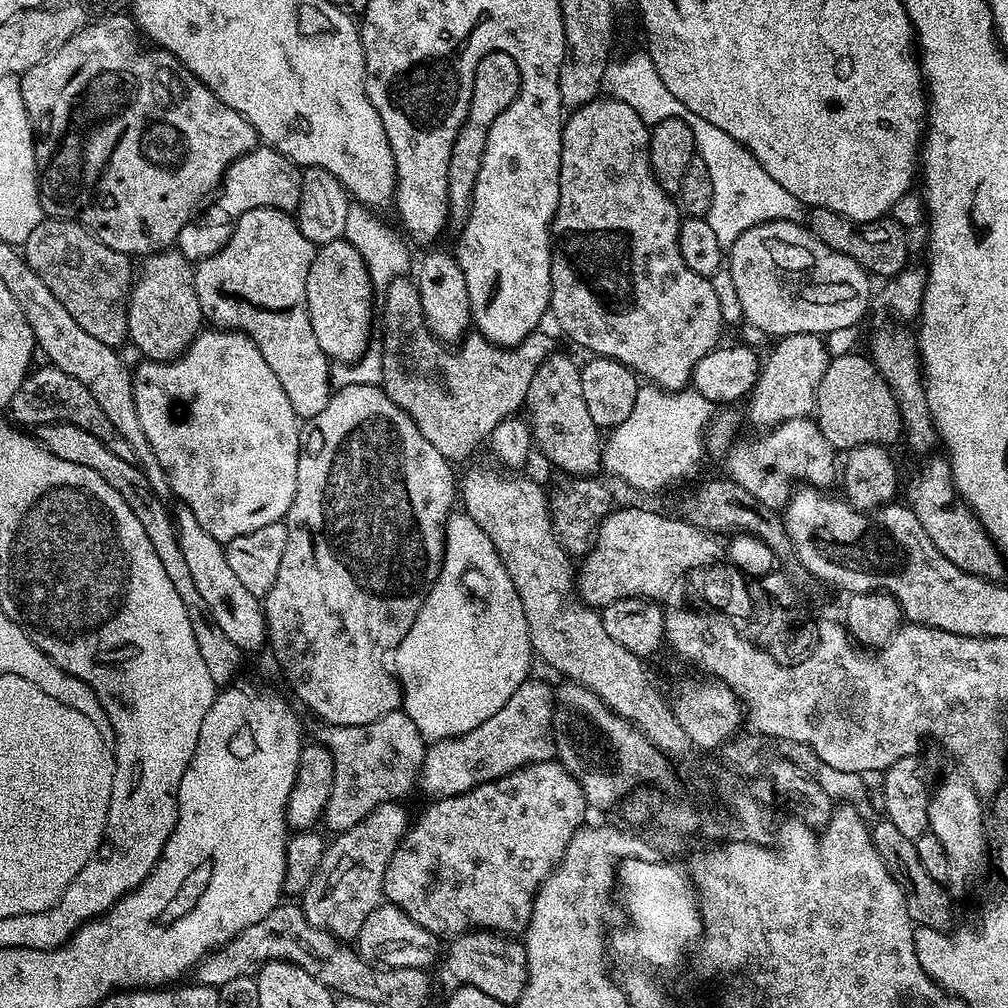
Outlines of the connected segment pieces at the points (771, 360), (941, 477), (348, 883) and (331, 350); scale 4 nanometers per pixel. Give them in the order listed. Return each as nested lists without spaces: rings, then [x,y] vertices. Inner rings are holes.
[[[815,332],[782,336],[775,341],[772,353],[763,357],[760,377],[747,397],[748,420],[760,430],[771,430],[776,425],[799,416],[807,417],[816,402],[816,387],[826,372],[830,355],[825,341]]]
[[[943,459],[928,460],[921,466],[920,473],[908,484],[906,504],[916,515],[918,522],[922,522],[922,530],[930,538],[933,546],[950,562],[954,562],[954,566],[991,582],[1001,579],[999,576],[1004,572],[1004,564],[1000,561],[1001,553],[971,508],[957,496],[949,469]]]
[[[400,802],[380,803],[356,825],[341,831],[335,837],[337,840],[325,847],[322,862],[302,894],[306,918],[337,940],[355,941],[362,922],[366,922],[368,915],[382,902],[386,866],[410,827],[410,815],[402,805]]]
[[[341,238],[317,247],[306,278],[306,302],[314,338],[318,338],[318,346],[333,361],[355,362],[367,350],[373,339],[372,295],[374,289],[366,262],[348,240]]]

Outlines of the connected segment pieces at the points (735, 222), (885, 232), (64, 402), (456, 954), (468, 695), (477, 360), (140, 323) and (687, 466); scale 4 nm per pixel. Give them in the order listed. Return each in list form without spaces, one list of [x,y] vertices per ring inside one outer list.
[[[684,112],[682,119],[690,126],[690,130],[694,134],[698,158],[708,167],[710,182],[714,182],[714,194],[706,219],[714,229],[714,235],[718,237],[720,248],[731,249],[734,241],[742,238],[742,234],[746,234],[746,230],[750,230],[762,222],[771,220],[800,222],[805,219],[805,205],[801,204],[798,198],[794,198],[794,194],[790,194],[790,190],[778,186],[778,182],[774,182],[774,178],[770,178],[770,174],[766,174],[766,170],[762,170],[758,158],[754,158],[754,154],[750,154],[750,150],[746,150],[738,141],[730,138],[730,134],[726,134],[726,130],[718,130],[718,126],[706,122],[706,118],[693,112]]]
[[[814,208],[807,213],[806,227],[814,234],[814,238],[818,238],[818,242],[830,246],[830,250],[834,250],[844,260],[858,262],[873,277],[896,276],[909,263],[908,248],[904,245],[905,229],[891,218],[858,222],[840,216],[829,208]]]
[[[51,366],[43,367],[29,371],[22,386],[18,386],[18,390],[14,390],[14,398],[10,405],[10,413],[12,412],[13,416],[11,419],[20,426],[28,426],[24,424],[82,426],[82,430],[90,430],[90,434],[94,434],[94,438],[98,438],[107,448],[114,450],[114,454],[118,454],[118,458],[132,460],[130,442],[126,442],[126,438],[122,438],[122,434],[114,428],[114,422],[110,422],[110,418],[106,418],[106,414],[102,414],[102,406],[98,406],[98,402],[94,402],[94,394],[90,394],[90,390],[86,390],[86,386],[82,386],[82,382],[78,382],[78,378]]]
[[[469,930],[460,933],[448,948],[448,972],[457,985],[469,984],[476,989],[498,998],[506,1006],[515,1005],[528,981],[528,964],[524,961],[523,947],[516,946],[512,956],[504,953],[504,944],[499,935],[491,930]]]
[[[442,579],[436,581],[428,591],[428,597],[422,602],[418,610],[418,618],[414,618],[414,626],[410,626],[409,636],[402,638],[402,642],[395,648],[396,668],[394,664],[394,675],[400,681],[402,697],[402,710],[410,717],[412,722],[420,729],[422,735],[428,740],[442,740],[446,737],[461,736],[476,729],[491,715],[496,714],[509,701],[513,695],[511,692],[498,692],[498,672],[502,672],[502,660],[514,660],[514,658],[504,658],[504,650],[498,650],[500,640],[494,638],[494,616],[488,616],[488,612],[480,610],[472,598],[465,598],[456,592],[454,582],[446,582]]]
[[[407,275],[394,277],[387,288],[383,289],[382,296],[384,340],[380,344],[382,378],[379,383],[386,395],[403,412],[412,416],[418,430],[422,430],[422,438],[426,438],[426,442],[430,442],[430,446],[434,446],[438,454],[442,454],[450,462],[462,460],[478,444],[483,445],[503,419],[515,415],[525,405],[536,367],[550,355],[548,336],[544,330],[537,330],[515,347],[502,348],[498,344],[491,344],[484,336],[468,334],[455,346],[447,348],[444,341],[437,340],[436,335],[426,326],[418,290]]]
[[[161,250],[144,256],[128,293],[128,340],[141,352],[141,357],[174,360],[183,356],[204,323],[194,290],[193,261],[187,260],[179,250]]]
[[[641,386],[630,418],[611,429],[609,436],[612,437],[609,440],[607,437],[603,445],[603,471],[644,492],[664,487],[686,475],[699,462],[712,412],[714,416],[713,404],[695,390],[670,392],[655,386]]]

